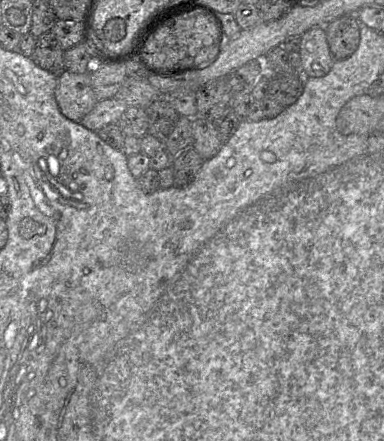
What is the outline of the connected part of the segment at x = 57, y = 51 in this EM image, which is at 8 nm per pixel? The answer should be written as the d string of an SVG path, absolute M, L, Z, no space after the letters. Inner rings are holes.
M51 31L35 39L30 58L38 67L56 76L65 71L64 50Z

